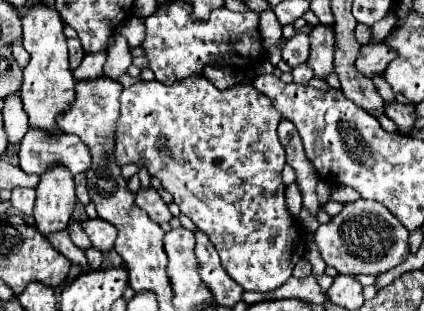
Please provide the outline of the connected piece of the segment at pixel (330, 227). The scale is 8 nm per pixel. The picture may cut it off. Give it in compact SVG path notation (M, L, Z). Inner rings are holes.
M356 200L346 204L340 214L330 218L316 230L314 242L320 248L324 262L340 274L372 274L378 276L404 262L408 256L408 230L394 218L394 214L378 202Z

